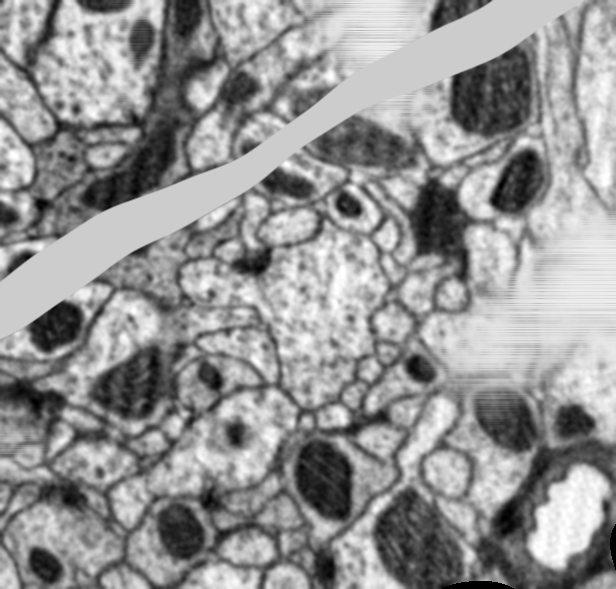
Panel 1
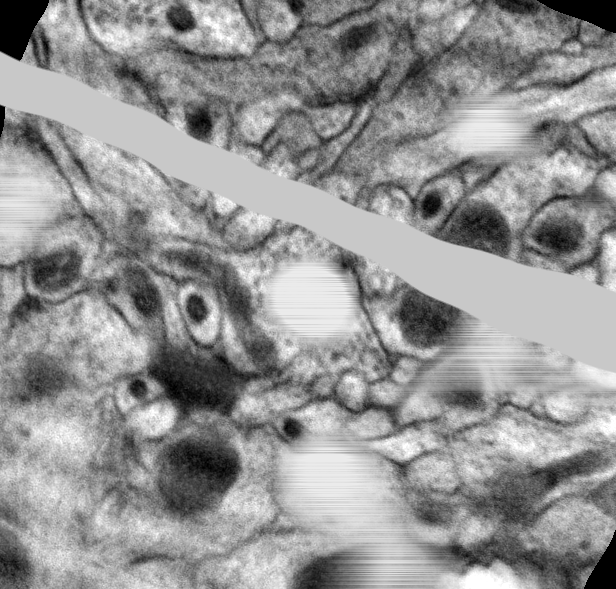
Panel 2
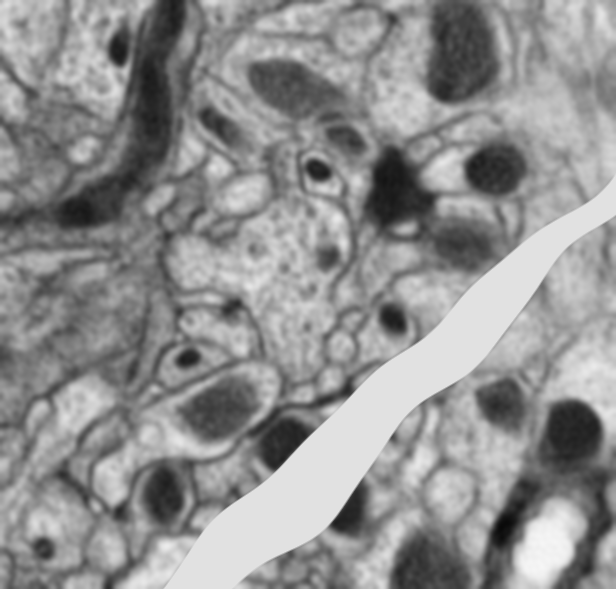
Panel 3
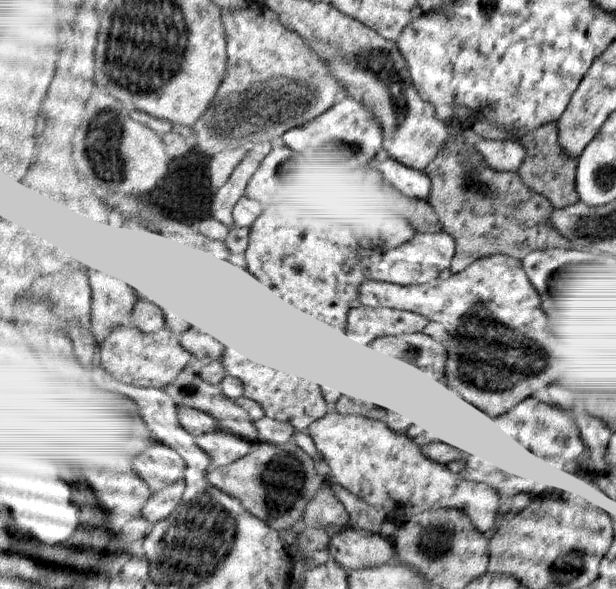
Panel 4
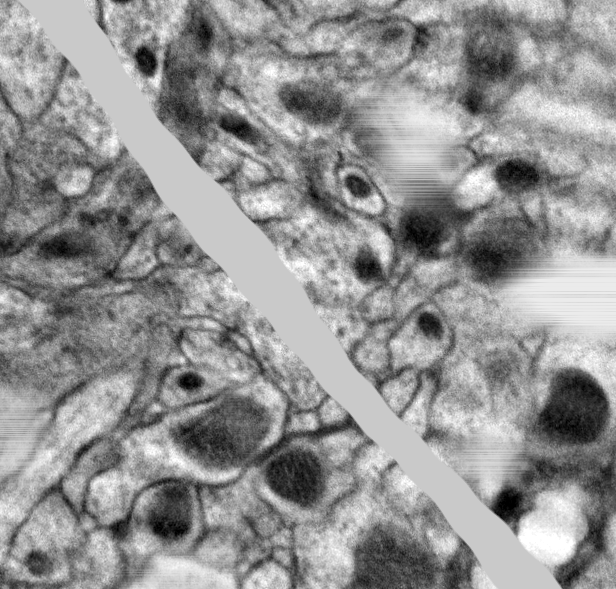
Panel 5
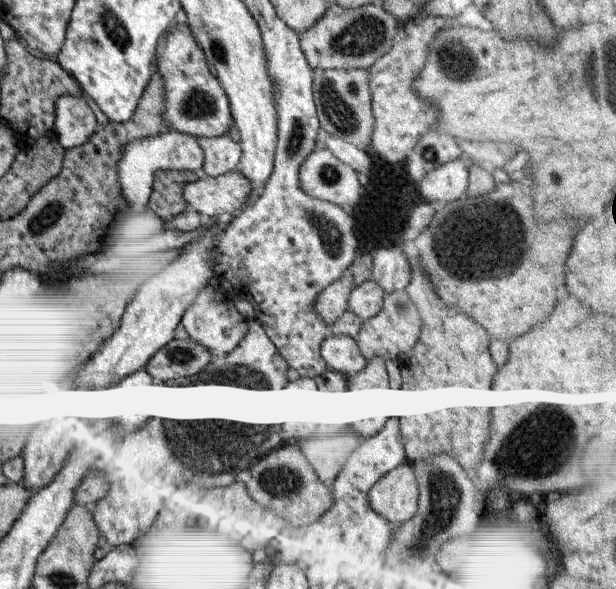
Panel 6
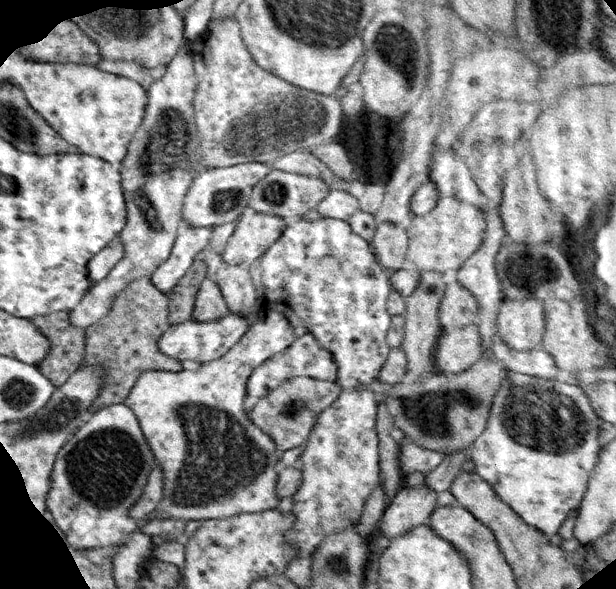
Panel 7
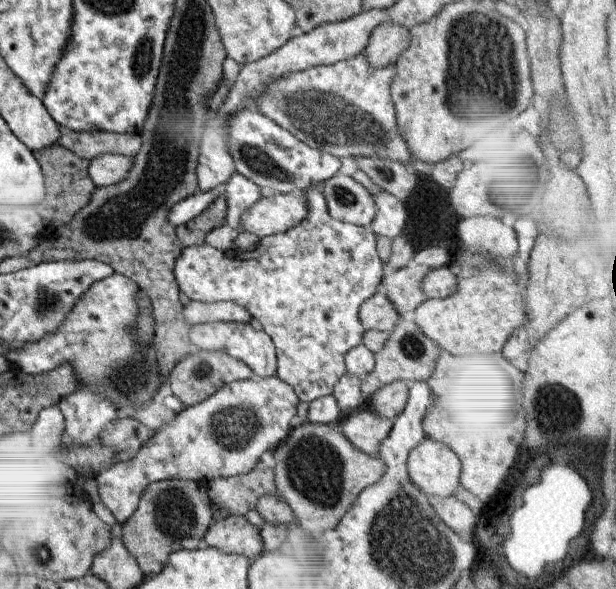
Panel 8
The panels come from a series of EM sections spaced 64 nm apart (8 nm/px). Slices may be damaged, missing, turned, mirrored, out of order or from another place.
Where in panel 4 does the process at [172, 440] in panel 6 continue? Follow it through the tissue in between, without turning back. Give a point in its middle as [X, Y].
[383, 469]

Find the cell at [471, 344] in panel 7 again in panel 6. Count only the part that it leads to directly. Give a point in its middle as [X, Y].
[327, 455]

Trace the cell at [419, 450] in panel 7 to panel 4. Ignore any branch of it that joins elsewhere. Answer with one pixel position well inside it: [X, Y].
[326, 509]

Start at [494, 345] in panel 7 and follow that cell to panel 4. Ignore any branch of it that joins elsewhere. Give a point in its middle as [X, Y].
[163, 502]

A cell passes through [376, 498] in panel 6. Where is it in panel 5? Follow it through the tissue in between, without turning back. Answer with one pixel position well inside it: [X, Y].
[406, 485]

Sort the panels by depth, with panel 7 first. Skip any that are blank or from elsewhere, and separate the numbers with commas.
7, 4, 1, 8, 3, 5, 2, 6

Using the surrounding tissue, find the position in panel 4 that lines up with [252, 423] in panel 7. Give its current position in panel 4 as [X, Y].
[439, 345]

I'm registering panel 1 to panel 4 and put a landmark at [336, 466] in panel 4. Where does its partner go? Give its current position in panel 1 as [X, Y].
[274, 455]

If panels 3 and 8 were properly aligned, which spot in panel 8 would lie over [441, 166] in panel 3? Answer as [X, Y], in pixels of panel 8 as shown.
[464, 190]

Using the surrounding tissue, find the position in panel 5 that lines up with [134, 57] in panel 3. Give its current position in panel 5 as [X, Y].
[164, 69]

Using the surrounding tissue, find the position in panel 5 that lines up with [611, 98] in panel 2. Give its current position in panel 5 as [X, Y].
[20, 509]

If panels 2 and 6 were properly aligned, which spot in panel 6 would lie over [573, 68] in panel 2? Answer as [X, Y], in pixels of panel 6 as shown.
[31, 479]

